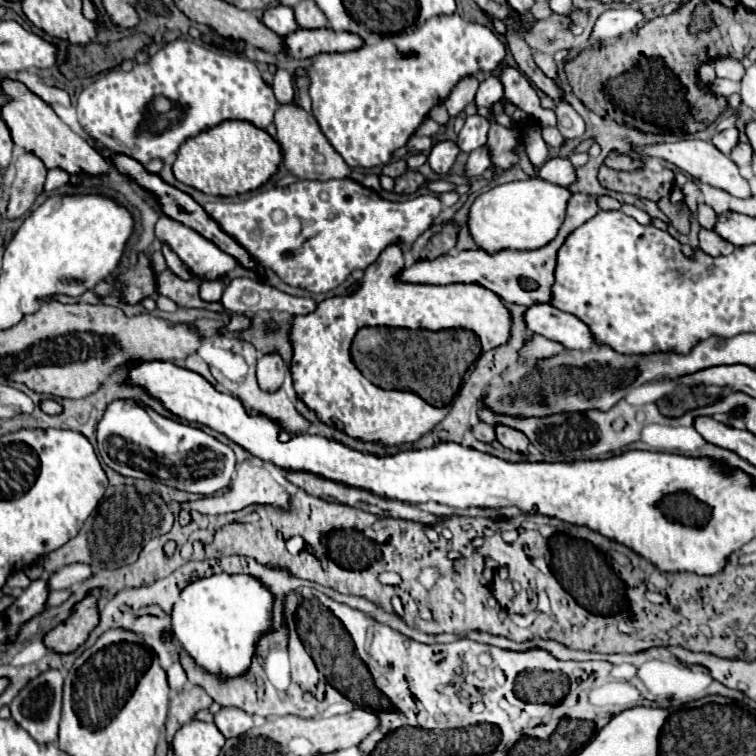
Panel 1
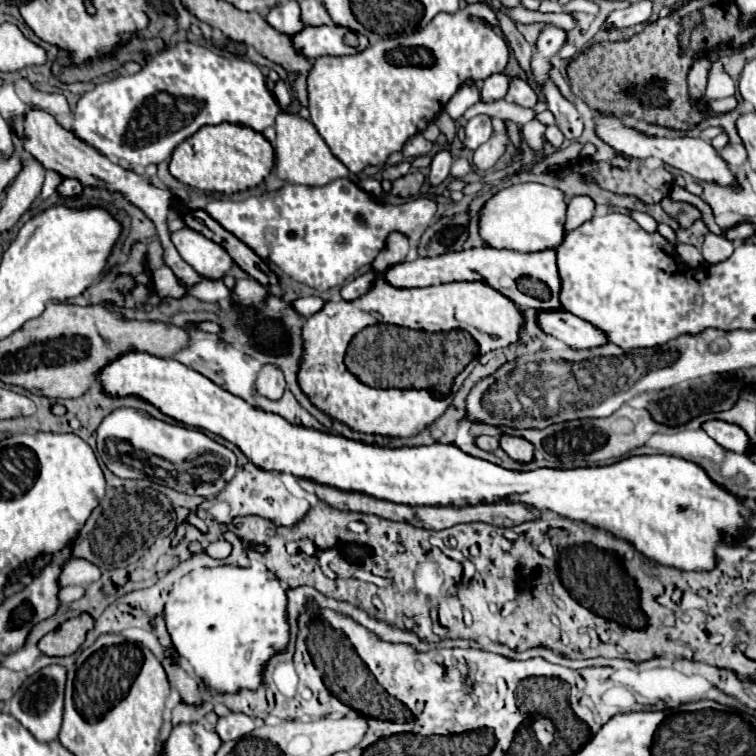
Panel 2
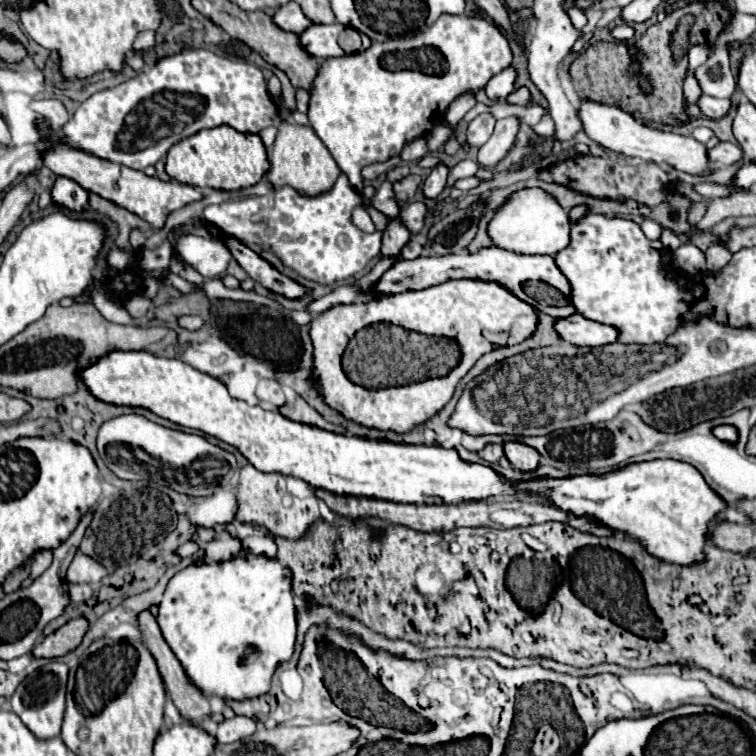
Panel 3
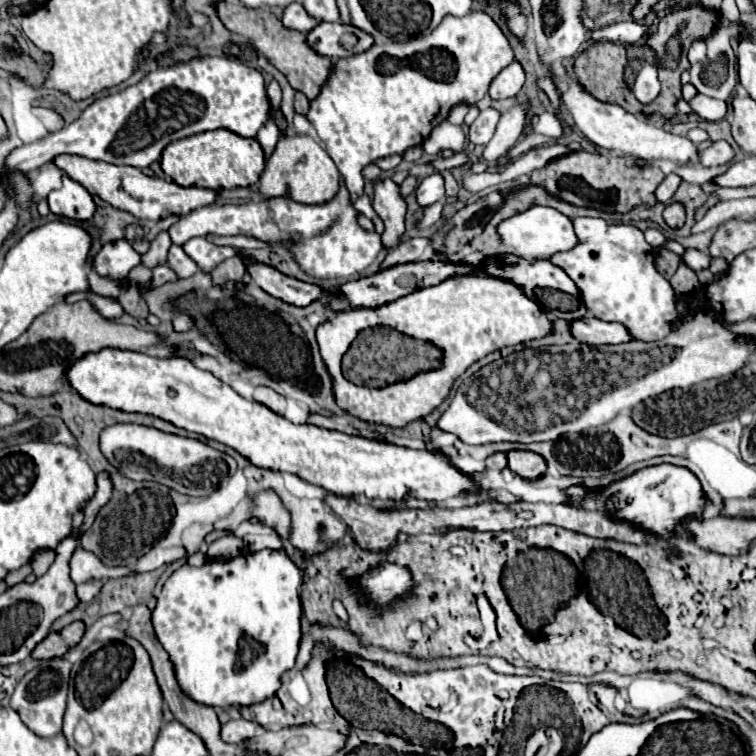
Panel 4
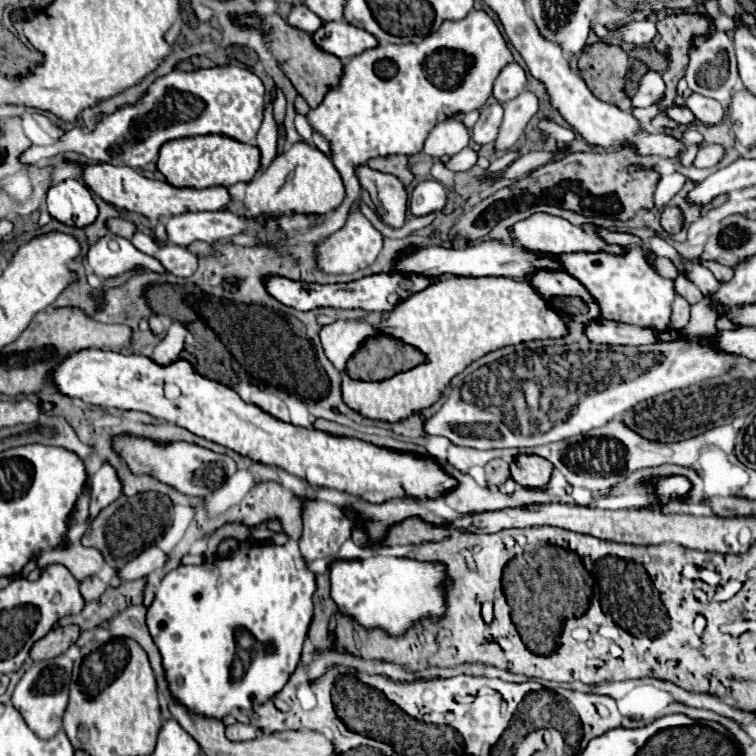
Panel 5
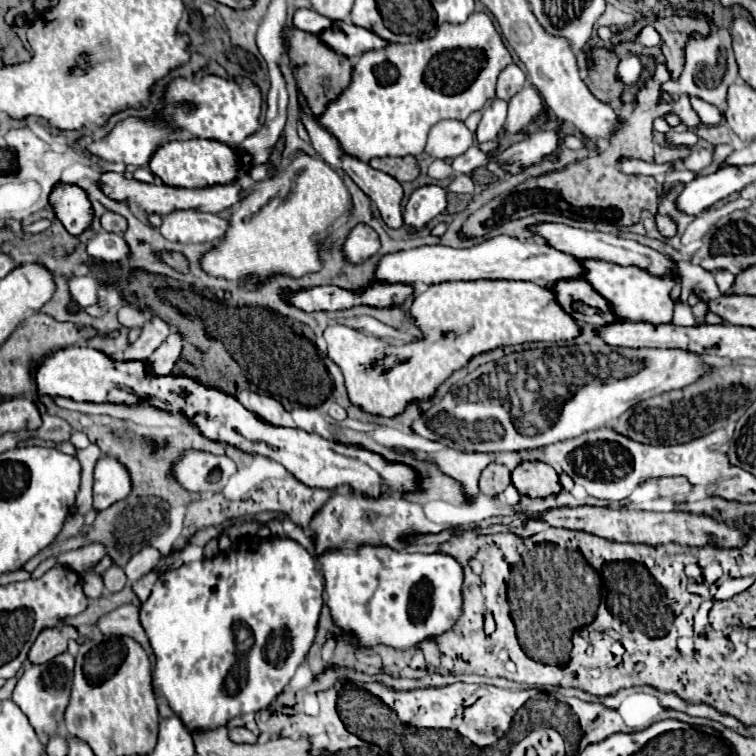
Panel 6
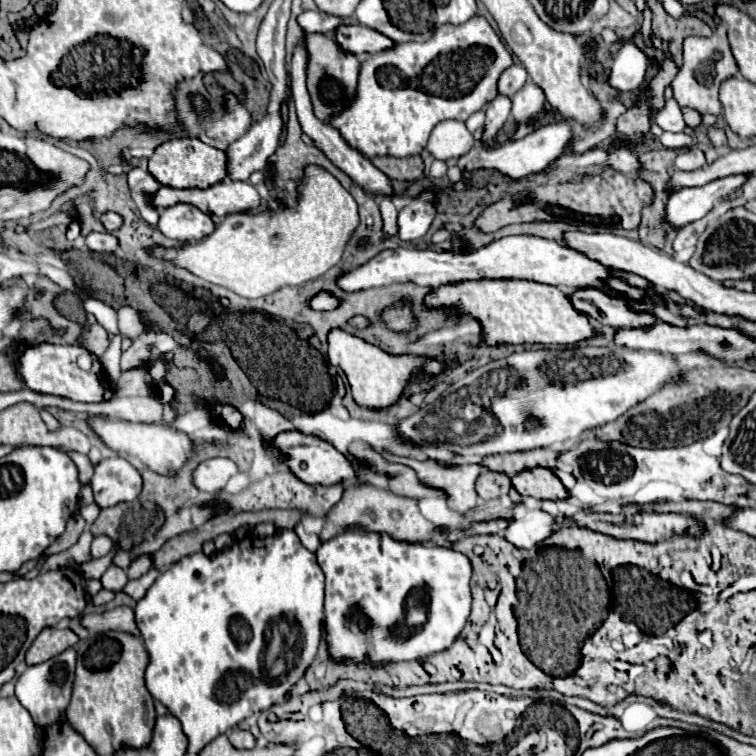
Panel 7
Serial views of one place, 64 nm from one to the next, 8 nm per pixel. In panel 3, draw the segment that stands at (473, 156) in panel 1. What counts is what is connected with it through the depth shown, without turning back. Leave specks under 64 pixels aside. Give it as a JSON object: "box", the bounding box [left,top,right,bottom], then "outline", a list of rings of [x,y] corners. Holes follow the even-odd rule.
{"box":[478,116,520,168],"outline":[[[516,116],[498,120],[494,134],[478,152],[478,164],[486,166],[486,168],[496,166],[508,154],[508,150],[514,146],[518,130],[520,130],[520,118],[516,118]]]}

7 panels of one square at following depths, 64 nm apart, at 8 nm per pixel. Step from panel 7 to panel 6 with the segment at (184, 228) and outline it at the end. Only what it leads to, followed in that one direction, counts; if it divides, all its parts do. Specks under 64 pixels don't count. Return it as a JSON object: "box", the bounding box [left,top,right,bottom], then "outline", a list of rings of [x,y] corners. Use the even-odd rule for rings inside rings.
{"box":[160,210,228,244],"outline":[[[174,210],[162,216],[160,234],[172,242],[186,244],[214,243],[220,240],[228,226],[228,220],[217,215],[194,212],[194,210]]]}

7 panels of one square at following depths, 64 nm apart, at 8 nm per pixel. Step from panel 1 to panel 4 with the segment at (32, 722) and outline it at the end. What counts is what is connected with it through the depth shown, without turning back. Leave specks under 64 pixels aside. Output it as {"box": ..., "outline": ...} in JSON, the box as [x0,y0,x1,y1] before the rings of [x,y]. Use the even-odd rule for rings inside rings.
{"box":[10,658,70,738],"outline":[[[52,658],[40,662],[34,670],[30,670],[16,686],[10,706],[20,714],[22,722],[40,738],[52,738],[62,730],[62,716],[66,710],[68,696],[68,680],[70,680],[70,662],[66,658]]]}

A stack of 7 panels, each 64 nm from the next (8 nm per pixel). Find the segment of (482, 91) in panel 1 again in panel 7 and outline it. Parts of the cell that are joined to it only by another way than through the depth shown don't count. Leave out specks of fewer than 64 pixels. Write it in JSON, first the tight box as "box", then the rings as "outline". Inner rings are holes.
{"box":[498,64,528,98],"outline":[[[512,64],[510,68],[506,68],[498,80],[498,92],[512,98],[512,94],[516,94],[528,80],[528,72],[524,70],[524,66],[520,64]]]}

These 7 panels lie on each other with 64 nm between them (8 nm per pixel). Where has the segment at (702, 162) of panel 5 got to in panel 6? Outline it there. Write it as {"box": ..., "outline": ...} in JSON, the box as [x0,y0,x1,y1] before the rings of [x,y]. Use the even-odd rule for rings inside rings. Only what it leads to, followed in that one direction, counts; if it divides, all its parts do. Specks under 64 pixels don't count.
{"box":[682,146,712,172],"outline":[[[700,146],[690,148],[690,154],[682,158],[684,168],[686,168],[686,170],[692,170],[692,172],[700,172],[700,170],[706,168],[710,162],[712,162],[712,152],[706,150],[706,148],[700,148]]]}

